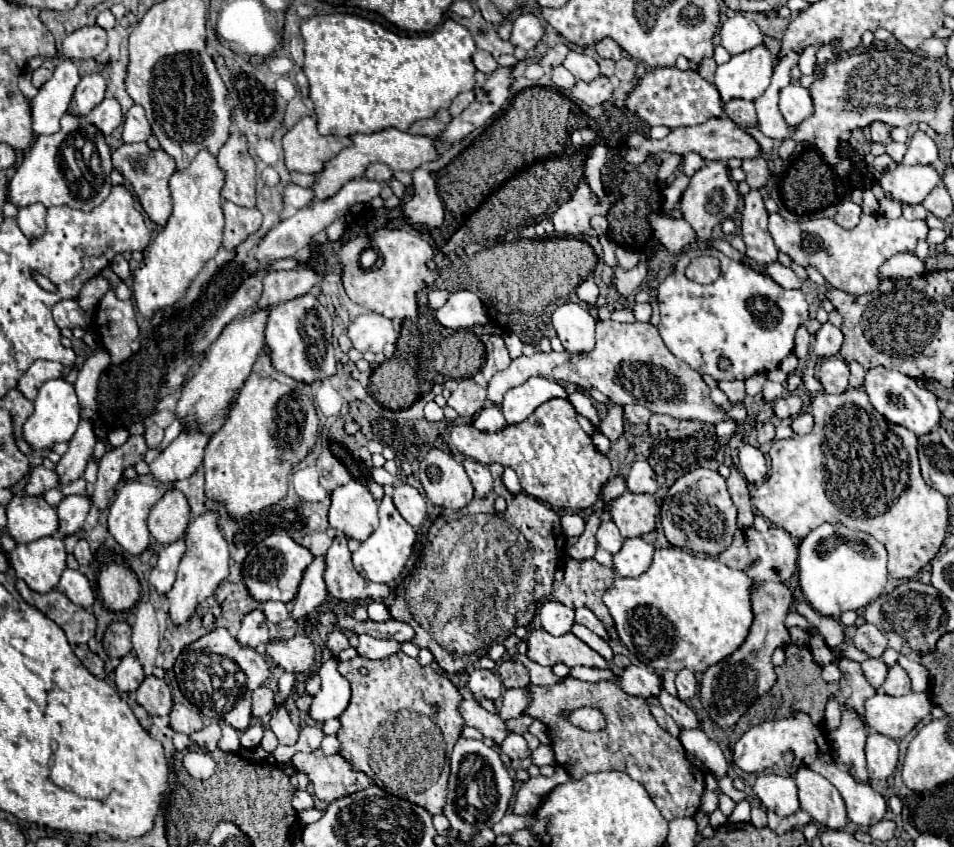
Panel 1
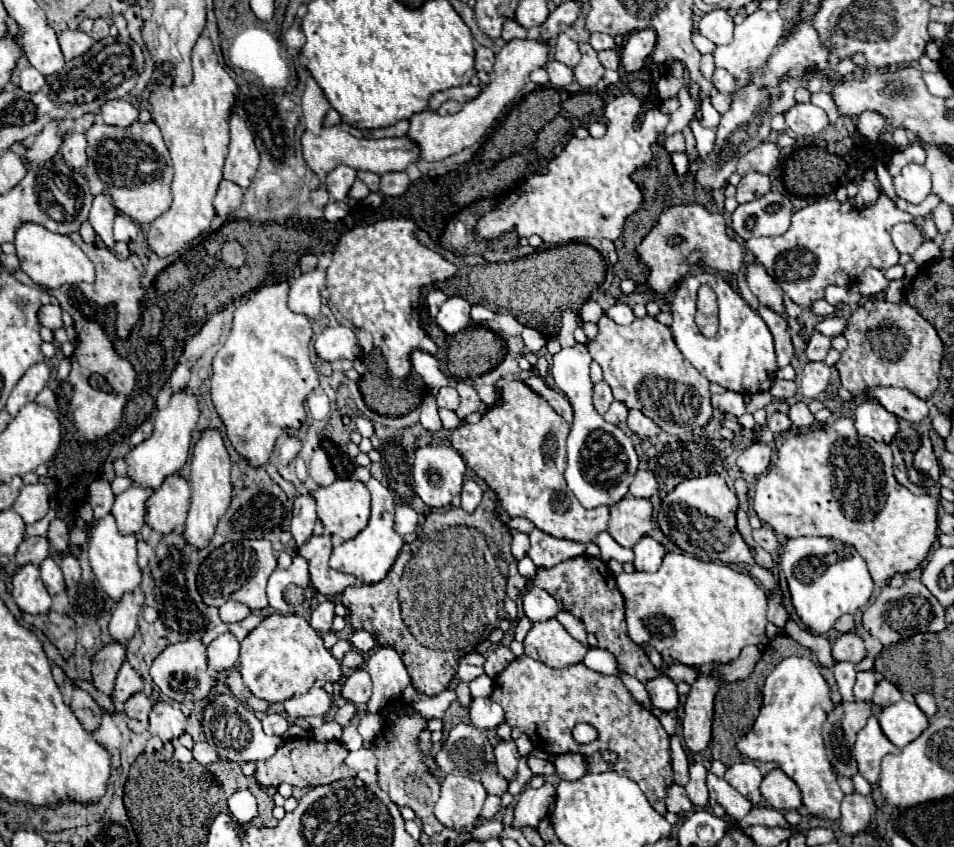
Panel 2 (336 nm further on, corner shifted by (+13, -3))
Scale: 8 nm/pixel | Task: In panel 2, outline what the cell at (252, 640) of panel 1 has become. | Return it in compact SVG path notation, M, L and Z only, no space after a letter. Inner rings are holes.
M223 633L207 645L207 665L211 671L227 671L239 659L239 641L231 633Z

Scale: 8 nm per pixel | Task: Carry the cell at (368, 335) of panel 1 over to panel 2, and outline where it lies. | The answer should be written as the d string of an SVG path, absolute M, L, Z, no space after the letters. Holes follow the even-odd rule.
M337 325L327 327L315 341L315 353L323 361L343 361L357 359L361 355L359 341L349 327Z

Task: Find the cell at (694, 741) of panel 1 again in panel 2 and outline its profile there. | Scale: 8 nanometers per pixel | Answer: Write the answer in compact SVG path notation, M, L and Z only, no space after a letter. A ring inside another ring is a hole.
M709 773L707 775L707 787L709 787L709 795L727 811L727 817L741 821L755 805L745 799L741 793L737 793L725 779Z

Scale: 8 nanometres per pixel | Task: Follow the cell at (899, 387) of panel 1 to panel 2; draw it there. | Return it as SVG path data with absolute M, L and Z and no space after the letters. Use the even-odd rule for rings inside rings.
M861 401L855 409L855 429L873 441L889 443L899 429L897 417L877 401Z

